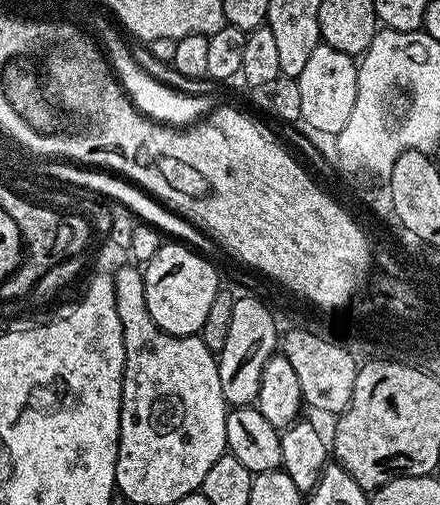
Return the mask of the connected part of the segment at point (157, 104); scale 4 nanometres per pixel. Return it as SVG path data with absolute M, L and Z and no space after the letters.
M110 20L96 23L94 36L102 43L107 61L114 71L115 78L121 83L127 97L133 102L134 107L146 117L153 118L164 125L175 128L186 128L196 121L202 120L214 108L212 94L198 93L190 90L175 89L149 75L134 59L128 45L125 43L124 34L120 28Z

